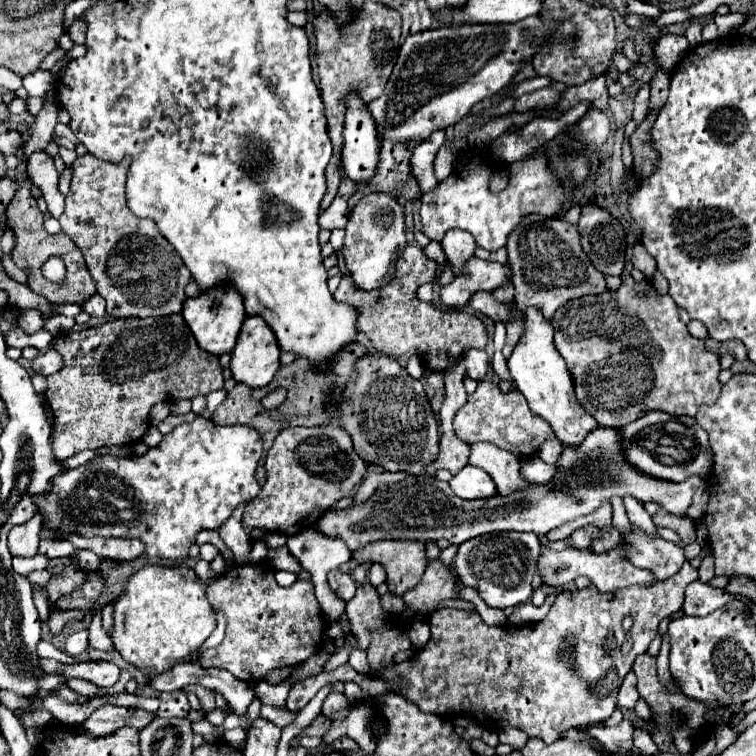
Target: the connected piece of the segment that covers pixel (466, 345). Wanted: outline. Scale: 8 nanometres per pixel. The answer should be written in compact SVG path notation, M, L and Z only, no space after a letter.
M408 245L396 261L394 277L380 289L364 291L354 285L352 275L344 275L334 299L358 309L358 329L366 333L378 355L400 357L414 351L432 373L448 373L470 349L486 349L486 325L464 311L442 311L434 303L418 299L418 287L436 277L438 263L424 257L420 247Z

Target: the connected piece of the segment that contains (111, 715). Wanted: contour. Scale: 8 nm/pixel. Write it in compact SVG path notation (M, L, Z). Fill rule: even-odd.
M106 705L96 709L82 725L72 727L78 733L86 733L88 737L100 737L106 733L112 733L120 727L136 727L144 729L150 721L154 719L152 713L146 713L142 709L132 709L132 707L118 707L118 705Z

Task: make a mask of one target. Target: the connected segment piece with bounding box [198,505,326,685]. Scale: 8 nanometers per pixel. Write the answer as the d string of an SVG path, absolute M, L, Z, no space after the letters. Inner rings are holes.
M240 505L240 509L236 509L236 513L218 529L222 541L232 551L232 567L224 575L216 577L212 583L206 585L206 599L210 601L212 609L226 617L226 637L218 647L204 651L200 655L198 663L202 667L226 669L236 679L254 685L254 683L260 683L268 675L268 671L274 667L298 665L298 663L306 661L308 657L312 657L322 647L322 639L326 635L326 617L324 617L324 613L314 597L314 589L310 589L310 585L308 585L308 589L302 589L302 587L296 589L296 585L290 589L282 589L274 579L272 565L268 565L268 563L252 565L248 561L252 545L250 545L248 533L242 529L242 511L244 511L244 505Z

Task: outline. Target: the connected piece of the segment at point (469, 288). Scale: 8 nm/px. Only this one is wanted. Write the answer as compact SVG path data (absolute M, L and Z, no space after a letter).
M470 257L460 275L446 287L442 287L442 303L448 307L466 305L470 295L476 291L494 291L506 285L512 279L510 265L482 261L478 257Z

